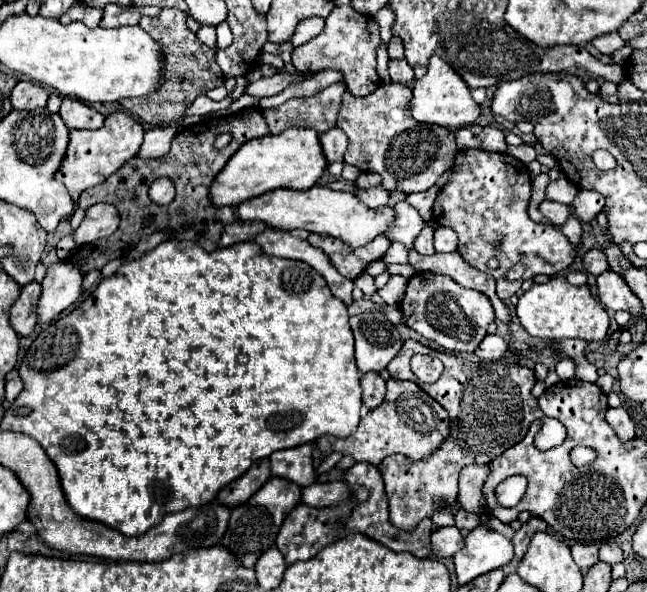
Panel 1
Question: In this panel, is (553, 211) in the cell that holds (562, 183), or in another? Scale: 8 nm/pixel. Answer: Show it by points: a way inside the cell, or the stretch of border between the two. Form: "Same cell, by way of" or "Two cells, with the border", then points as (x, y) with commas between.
Two cells, with the border (545, 199), (549, 199), (550, 201), (557, 201), (563, 204), (568, 204), (570, 207), (572, 207)

